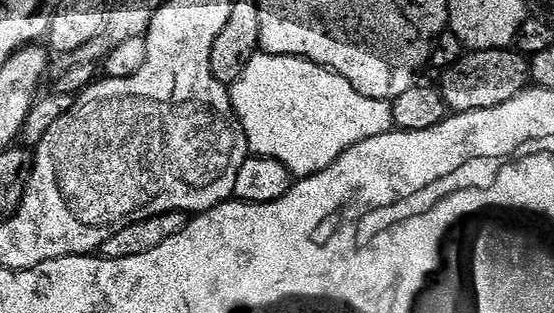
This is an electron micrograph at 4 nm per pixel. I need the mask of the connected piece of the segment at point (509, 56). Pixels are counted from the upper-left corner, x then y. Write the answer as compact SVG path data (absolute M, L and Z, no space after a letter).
M479 49L466 52L451 67L447 67L441 74L439 88L445 106L453 113L470 113L483 111L491 107L499 107L507 103L507 99L515 99L531 85L531 65L522 54L507 49Z

